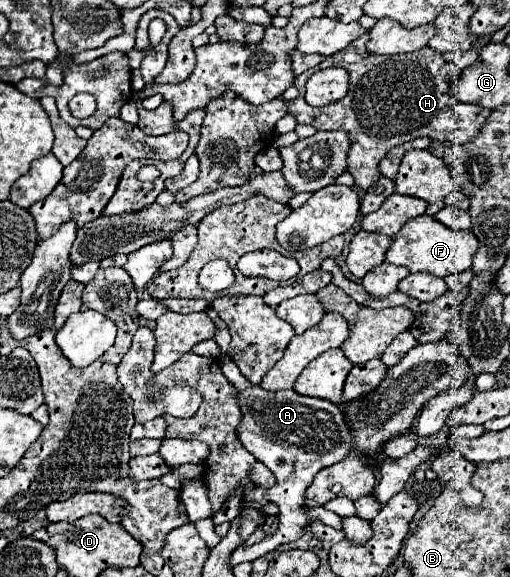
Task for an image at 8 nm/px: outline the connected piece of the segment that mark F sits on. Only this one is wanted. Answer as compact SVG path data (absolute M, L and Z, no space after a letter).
M430 215L416 217L408 221L398 237L392 241L392 247L386 253L386 261L394 265L404 265L412 273L416 271L428 271L436 277L448 277L452 273L460 273L472 267L472 255L478 249L478 239L472 231L460 231L460 229L448 229L446 225L440 225Z

